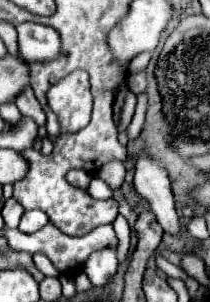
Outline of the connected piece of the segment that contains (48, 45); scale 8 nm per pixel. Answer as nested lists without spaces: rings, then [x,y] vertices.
[[[23,22],[17,26],[17,34],[19,34],[19,56],[25,62],[55,60],[55,56],[61,54],[59,32],[51,26]]]

